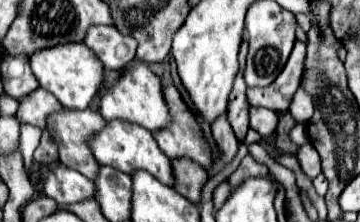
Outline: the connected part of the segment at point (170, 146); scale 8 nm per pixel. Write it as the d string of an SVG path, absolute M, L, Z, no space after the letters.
M166 85L162 89L164 101L170 111L170 123L164 129L152 131L158 147L170 157L190 157L202 167L210 167L210 147L196 123L194 113L182 101L178 89L174 85Z

